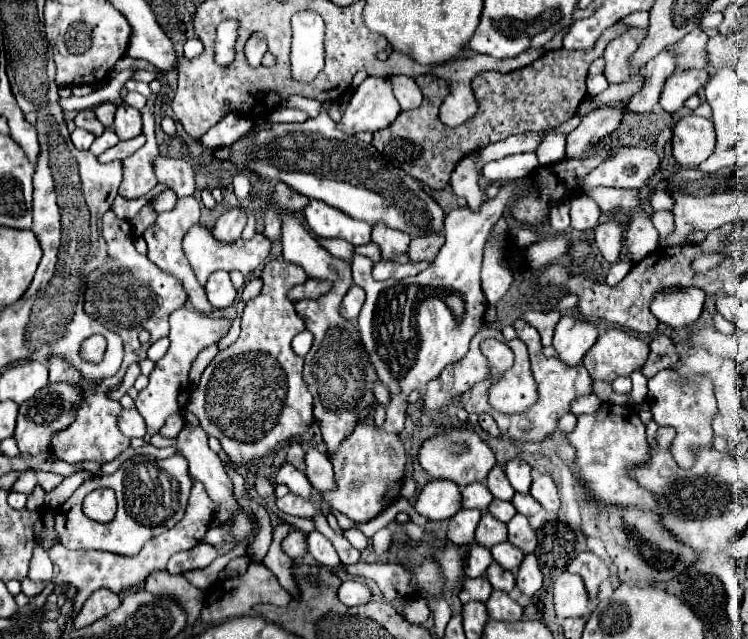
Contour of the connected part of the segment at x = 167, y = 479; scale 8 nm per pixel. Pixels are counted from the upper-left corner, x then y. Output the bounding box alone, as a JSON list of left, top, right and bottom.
[55,454,193,556]

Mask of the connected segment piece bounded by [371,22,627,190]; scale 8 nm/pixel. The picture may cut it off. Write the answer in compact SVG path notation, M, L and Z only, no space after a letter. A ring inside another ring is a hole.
M617 22L601 34L601 38L591 50L577 50L577 52L569 52L565 48L549 50L541 54L533 64L521 70L515 70L509 74L499 74L499 72L479 74L473 80L473 92L479 104L477 114L465 124L455 128L445 126L439 120L439 106L443 98L447 96L447 82L431 74L417 76L415 82L423 92L423 104L415 110L399 112L397 120L391 126L377 130L373 134L371 144L381 152L383 158L403 168L415 180L421 180L429 188L437 188L437 190L445 188L449 184L451 172L455 170L457 162L463 156L491 142L505 140L507 136L513 136L513 134L547 132L567 122L587 96L585 78L587 78L589 64L605 52L607 42L621 36L623 32L627 32L627 26ZM401 140L409 140L409 142L401 142Z

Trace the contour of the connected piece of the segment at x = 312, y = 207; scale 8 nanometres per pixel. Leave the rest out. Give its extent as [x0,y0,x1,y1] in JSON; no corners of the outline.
[305,200,371,244]

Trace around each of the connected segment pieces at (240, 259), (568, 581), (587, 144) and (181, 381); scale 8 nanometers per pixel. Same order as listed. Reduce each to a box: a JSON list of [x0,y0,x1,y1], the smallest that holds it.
[[183,224,271,286],[555,572,591,618],[567,108,621,158],[135,306,233,436]]

